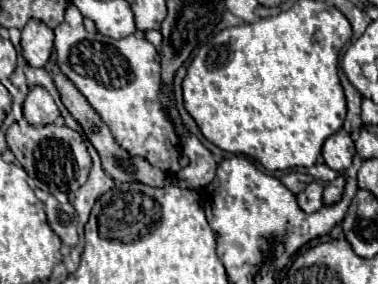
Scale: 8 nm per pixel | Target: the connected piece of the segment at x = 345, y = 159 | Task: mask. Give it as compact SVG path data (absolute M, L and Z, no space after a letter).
M338 130L336 134L332 134L322 146L324 162L336 172L342 172L352 164L354 152L354 142L346 130Z

